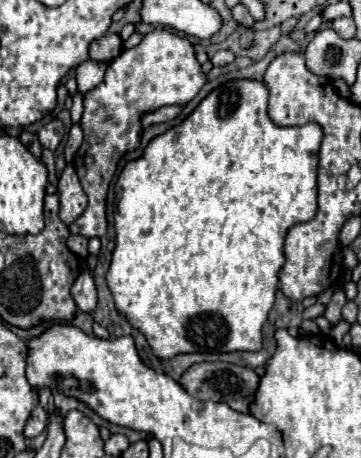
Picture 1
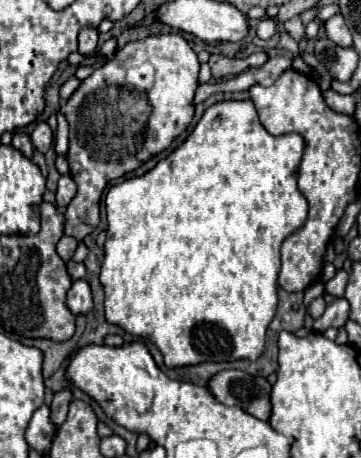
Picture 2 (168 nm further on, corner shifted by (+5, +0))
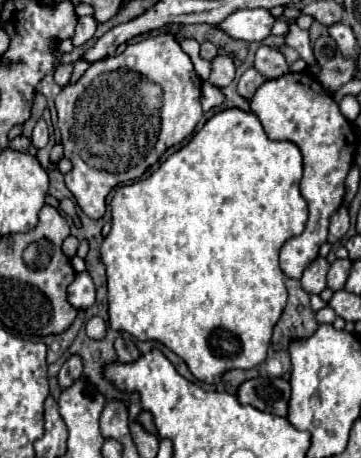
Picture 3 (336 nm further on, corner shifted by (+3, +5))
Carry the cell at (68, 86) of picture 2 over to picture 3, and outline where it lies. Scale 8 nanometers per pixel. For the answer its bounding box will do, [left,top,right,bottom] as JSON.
[55,64,73,86]

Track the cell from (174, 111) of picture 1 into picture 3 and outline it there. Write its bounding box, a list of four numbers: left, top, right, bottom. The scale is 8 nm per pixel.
[237,68,265,100]

